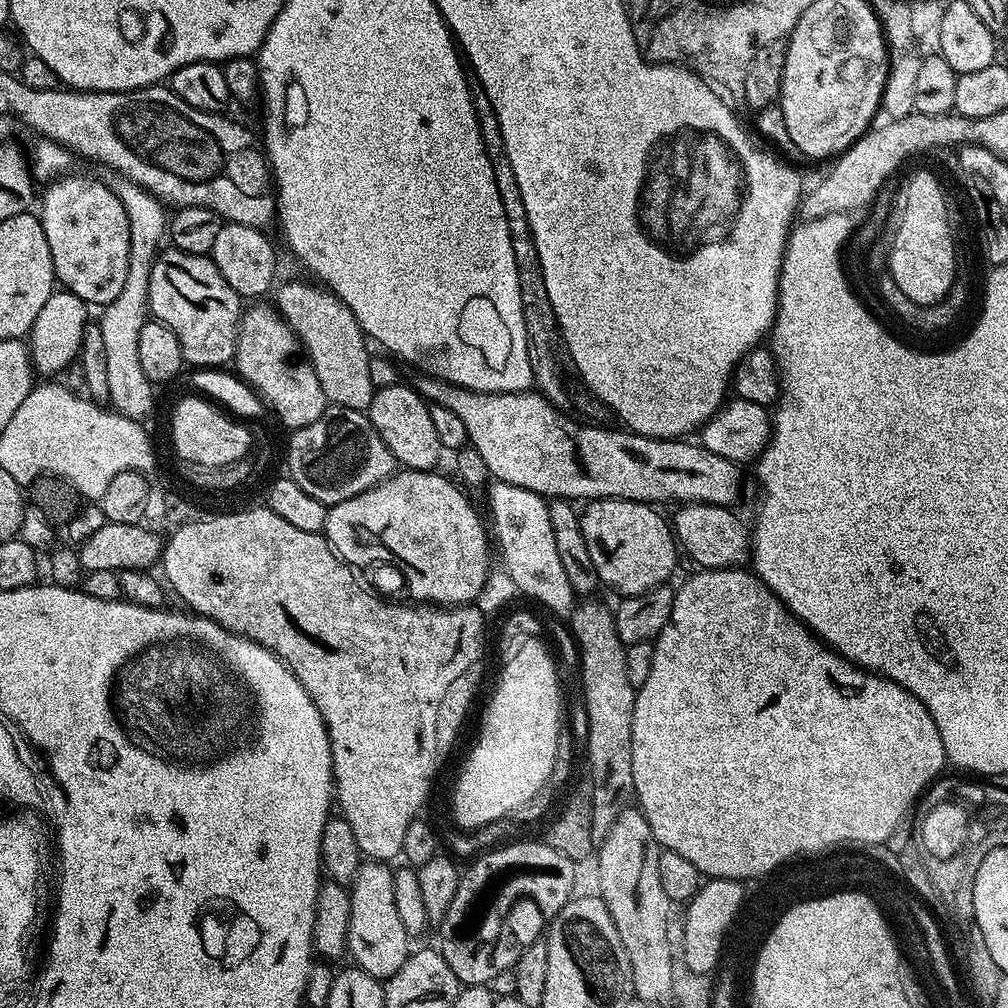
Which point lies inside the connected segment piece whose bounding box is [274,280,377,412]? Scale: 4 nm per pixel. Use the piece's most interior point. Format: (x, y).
(332, 341)

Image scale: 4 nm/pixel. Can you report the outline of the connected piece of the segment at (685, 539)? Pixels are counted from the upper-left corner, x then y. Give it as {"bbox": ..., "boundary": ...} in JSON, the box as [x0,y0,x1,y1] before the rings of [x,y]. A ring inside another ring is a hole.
{"bbox":[670,504,750,569],"boundary":[[[680,504],[677,512],[670,516],[670,527],[675,535],[676,543],[690,559],[701,569],[734,568],[743,565],[744,559],[750,556],[750,532],[738,517],[732,513],[731,507],[714,504]]]}

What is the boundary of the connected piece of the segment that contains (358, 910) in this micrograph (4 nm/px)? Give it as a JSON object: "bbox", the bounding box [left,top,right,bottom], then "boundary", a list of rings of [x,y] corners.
{"bbox":[347,860,410,982],"boundary":[[[368,860],[361,863],[358,874],[353,878],[348,897],[350,898],[350,930],[348,931],[347,955],[353,956],[355,967],[366,970],[381,982],[390,979],[410,954],[410,937],[406,926],[398,919],[394,906],[393,869],[387,863]]]}

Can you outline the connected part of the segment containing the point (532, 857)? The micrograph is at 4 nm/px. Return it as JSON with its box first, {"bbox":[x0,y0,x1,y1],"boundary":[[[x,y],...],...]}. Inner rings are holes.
{"bbox":[438,842,577,985],"boundary":[[[547,842],[540,844],[512,844],[505,843],[503,846],[493,847],[491,850],[485,851],[483,854],[477,855],[471,861],[472,864],[467,869],[463,869],[460,881],[458,882],[458,890],[454,894],[454,902],[450,902],[450,910],[446,910],[443,920],[439,921],[440,928],[440,944],[438,943],[438,951],[442,954],[442,958],[446,958],[446,966],[450,966],[450,970],[454,970],[454,974],[460,979],[461,985],[482,984],[491,985],[492,979],[495,978],[494,968],[488,968],[488,952],[490,946],[488,942],[480,940],[482,934],[474,934],[476,932],[476,922],[470,922],[470,938],[466,940],[456,940],[454,930],[456,930],[456,922],[458,922],[458,912],[464,910],[466,902],[470,900],[470,896],[474,896],[474,890],[480,888],[480,884],[496,870],[506,868],[510,864],[514,866],[546,866],[546,872],[551,874],[562,874],[562,882],[566,882],[564,886],[574,886],[577,883],[576,868],[577,865],[570,858],[566,858],[562,854],[558,854],[558,850],[554,850]]]}

